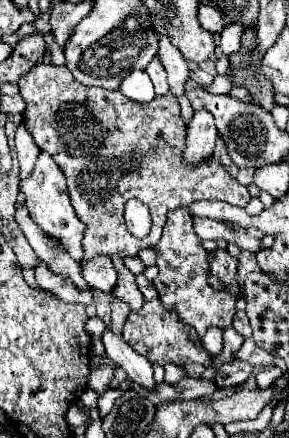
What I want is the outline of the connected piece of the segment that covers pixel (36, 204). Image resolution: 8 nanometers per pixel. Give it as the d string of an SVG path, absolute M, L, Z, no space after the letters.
M41 152L35 164L33 174L21 182L21 192L25 194L25 206L31 214L31 218L49 234L59 238L59 242L65 246L65 250L69 252L71 258L81 260L83 258L83 232L85 232L85 224L81 224L81 220L77 218L71 202L69 202L69 194L67 194L67 186L65 186L65 176L61 174L59 166L55 164L55 160Z

